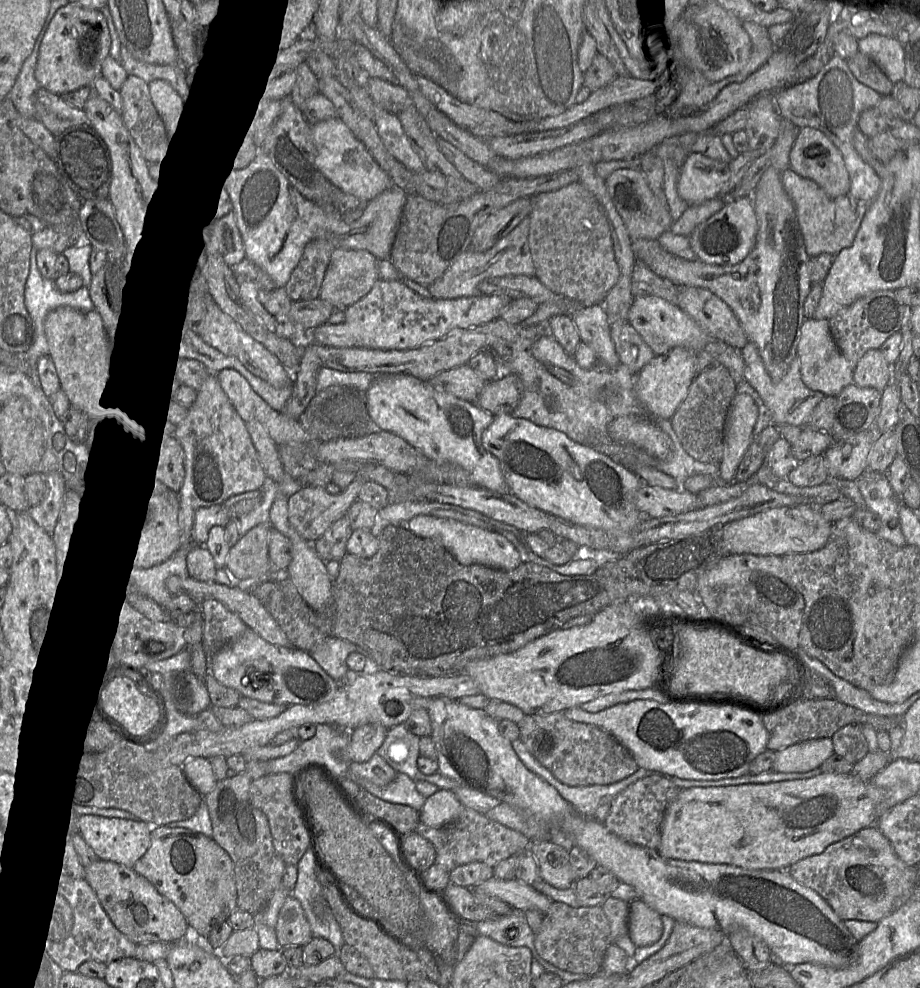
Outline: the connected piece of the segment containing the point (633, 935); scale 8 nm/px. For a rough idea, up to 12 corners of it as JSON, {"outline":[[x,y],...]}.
{"outline":[[641,899],[630,903],[628,934],[635,946],[663,935],[661,915]]}

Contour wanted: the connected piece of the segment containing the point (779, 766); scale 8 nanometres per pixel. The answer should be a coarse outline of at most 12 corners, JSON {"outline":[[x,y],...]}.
{"outline":[[831,738],[775,753],[771,770],[804,773],[834,753]]}

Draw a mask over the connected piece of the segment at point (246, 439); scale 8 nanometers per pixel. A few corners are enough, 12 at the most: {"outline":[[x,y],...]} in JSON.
{"outline":[[215,374],[175,427],[184,545],[197,509],[260,490],[267,476]]}

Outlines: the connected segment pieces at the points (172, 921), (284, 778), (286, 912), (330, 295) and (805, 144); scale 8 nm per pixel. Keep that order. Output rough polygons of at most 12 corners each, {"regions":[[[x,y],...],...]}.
{"regions":[[[98,859],[85,880],[135,944],[190,935],[181,911],[132,868]],[[290,774],[263,775],[251,803],[267,817],[276,853],[296,865],[310,848]],[[289,895],[274,928],[281,948],[304,947],[313,934]],[[335,249],[320,298],[347,309],[379,280],[367,250]],[[800,128],[789,166],[831,198],[849,192],[843,156],[818,129]]]}

